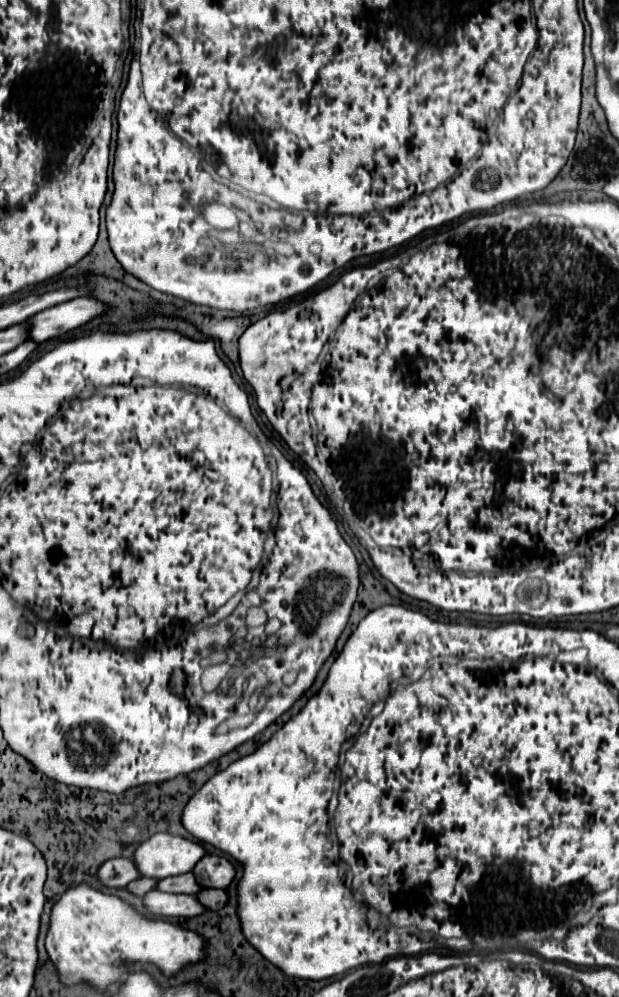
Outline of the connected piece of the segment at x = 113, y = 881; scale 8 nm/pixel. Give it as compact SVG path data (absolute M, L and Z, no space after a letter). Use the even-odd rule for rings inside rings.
M112 858L98 868L98 880L106 888L124 888L130 880L136 880L136 878L138 878L138 872L130 858L128 860Z

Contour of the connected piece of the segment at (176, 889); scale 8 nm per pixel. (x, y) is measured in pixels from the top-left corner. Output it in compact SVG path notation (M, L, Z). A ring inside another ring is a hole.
M188 872L188 874L180 874L180 876L158 880L156 890L170 892L170 894L196 894L196 892L200 892L200 886L198 886L194 874Z

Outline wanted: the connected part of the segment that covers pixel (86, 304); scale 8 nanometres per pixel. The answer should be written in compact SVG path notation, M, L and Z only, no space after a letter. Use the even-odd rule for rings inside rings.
M76 298L64 304L56 304L50 310L42 310L26 320L30 324L28 340L44 342L48 338L66 334L68 330L74 330L86 324L88 320L92 320L102 312L104 312L104 306L90 298Z

